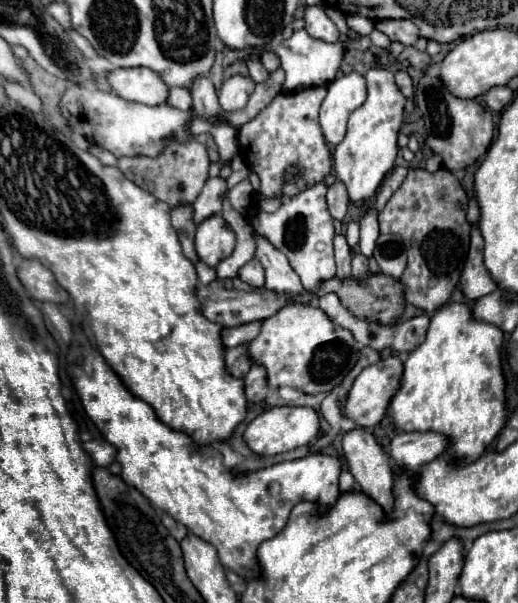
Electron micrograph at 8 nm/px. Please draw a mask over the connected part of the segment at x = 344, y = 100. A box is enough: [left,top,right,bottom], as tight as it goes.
[319,72,367,146]

